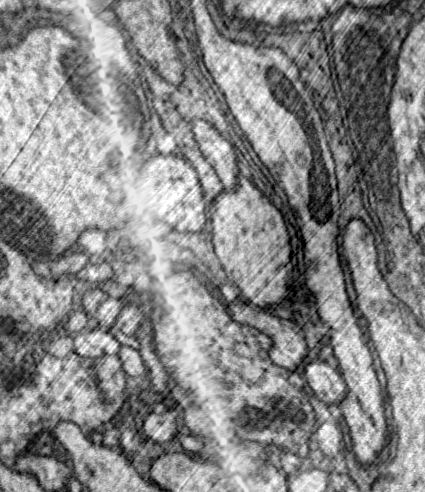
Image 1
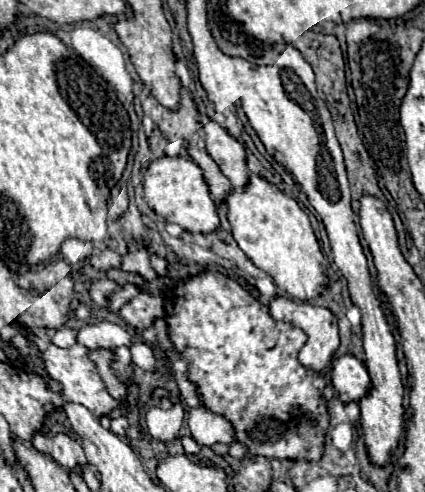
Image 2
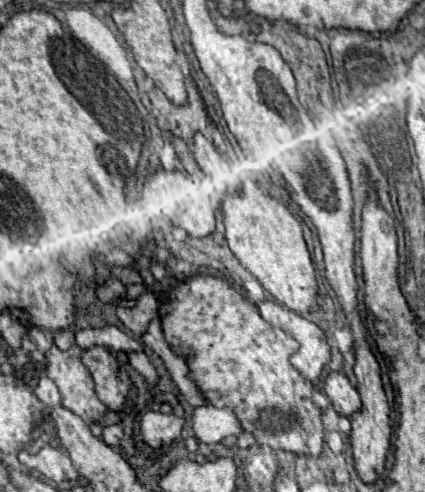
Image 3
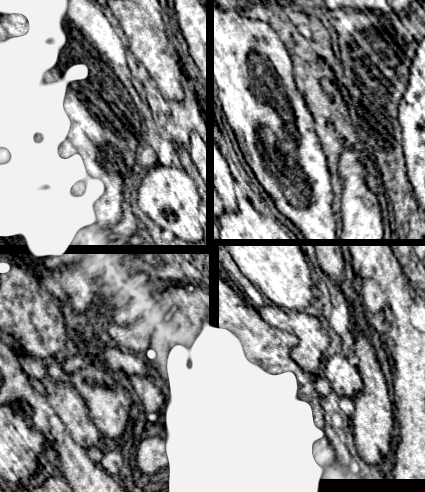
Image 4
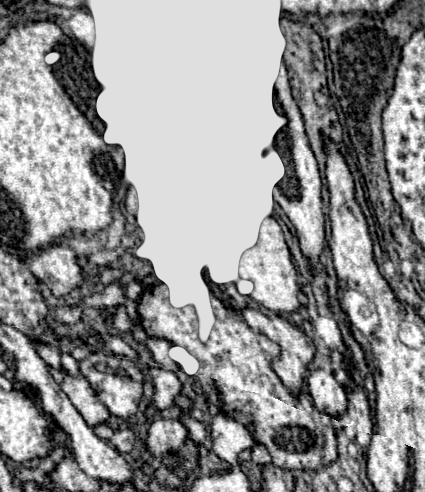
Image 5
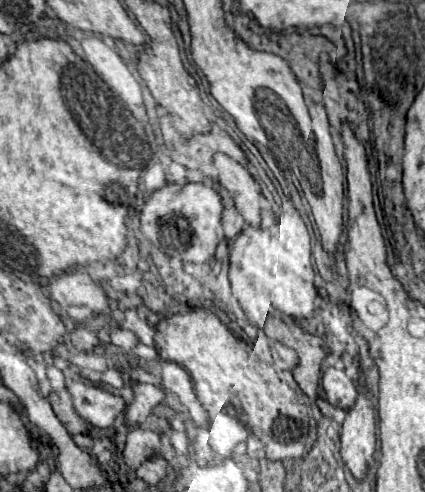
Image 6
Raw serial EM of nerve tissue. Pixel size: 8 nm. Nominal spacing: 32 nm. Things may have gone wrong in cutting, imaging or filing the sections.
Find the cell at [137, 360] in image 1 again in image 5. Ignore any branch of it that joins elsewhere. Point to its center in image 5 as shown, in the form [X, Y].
[167, 386]

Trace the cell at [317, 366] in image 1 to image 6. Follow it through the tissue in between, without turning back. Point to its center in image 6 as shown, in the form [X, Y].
[339, 391]

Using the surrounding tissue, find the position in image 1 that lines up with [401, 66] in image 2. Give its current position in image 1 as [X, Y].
[390, 53]

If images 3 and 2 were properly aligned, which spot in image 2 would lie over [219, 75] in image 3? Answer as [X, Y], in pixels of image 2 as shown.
[219, 90]

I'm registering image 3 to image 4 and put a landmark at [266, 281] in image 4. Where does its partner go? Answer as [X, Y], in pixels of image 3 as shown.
[270, 276]

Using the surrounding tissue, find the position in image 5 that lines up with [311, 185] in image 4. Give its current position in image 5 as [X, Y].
[304, 185]

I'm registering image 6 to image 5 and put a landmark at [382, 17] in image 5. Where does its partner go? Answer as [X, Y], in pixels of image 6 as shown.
[415, 5]

